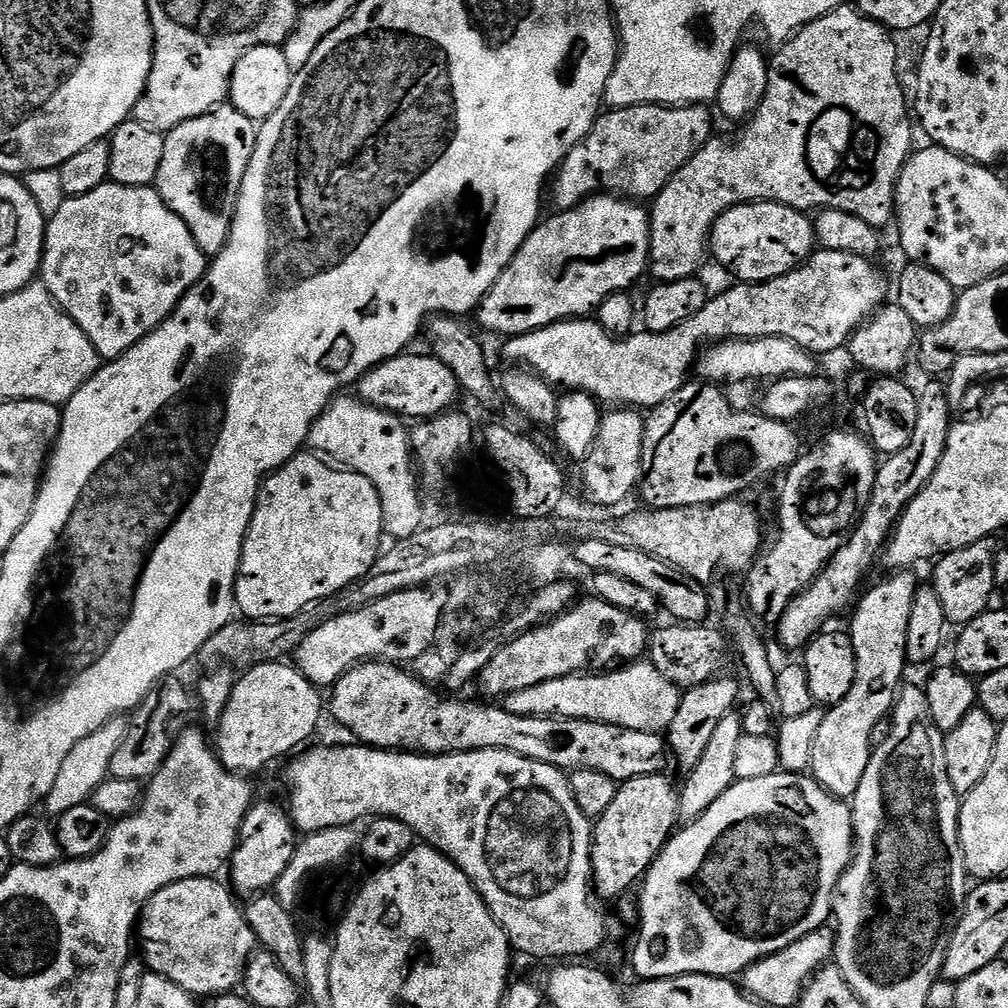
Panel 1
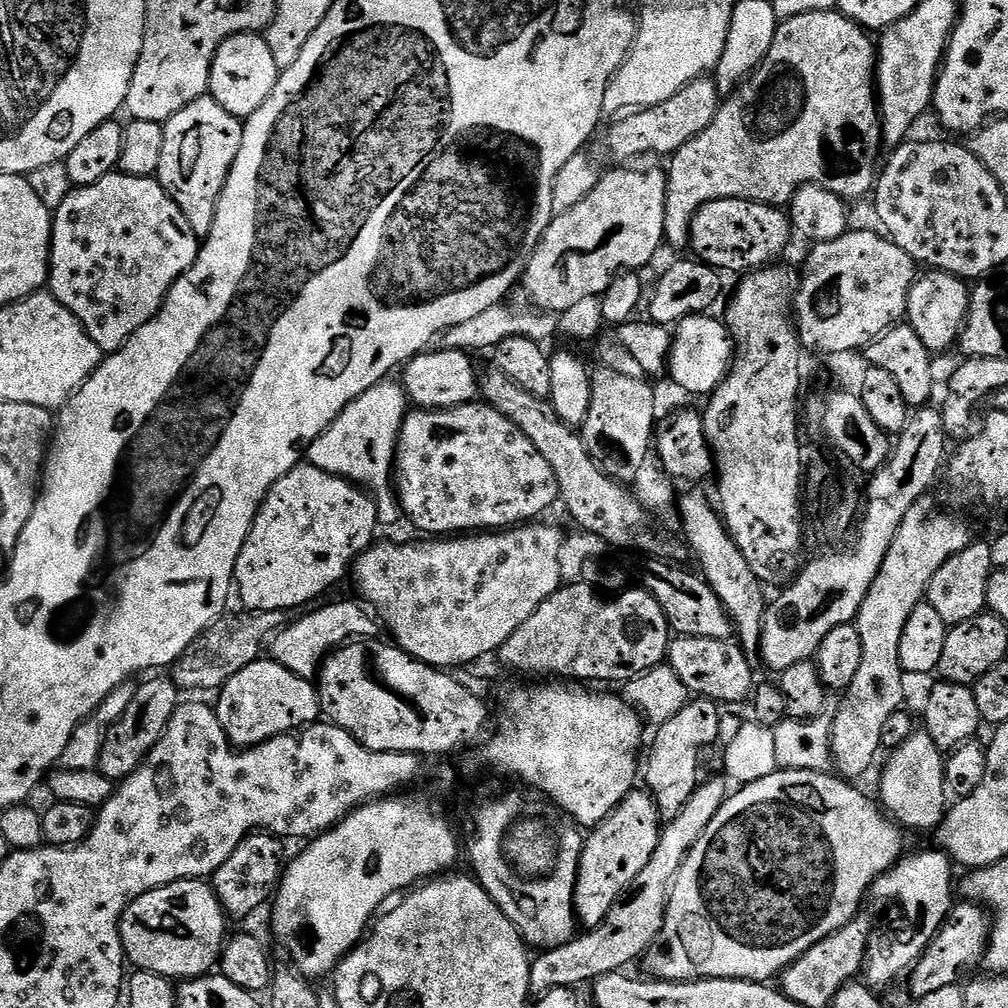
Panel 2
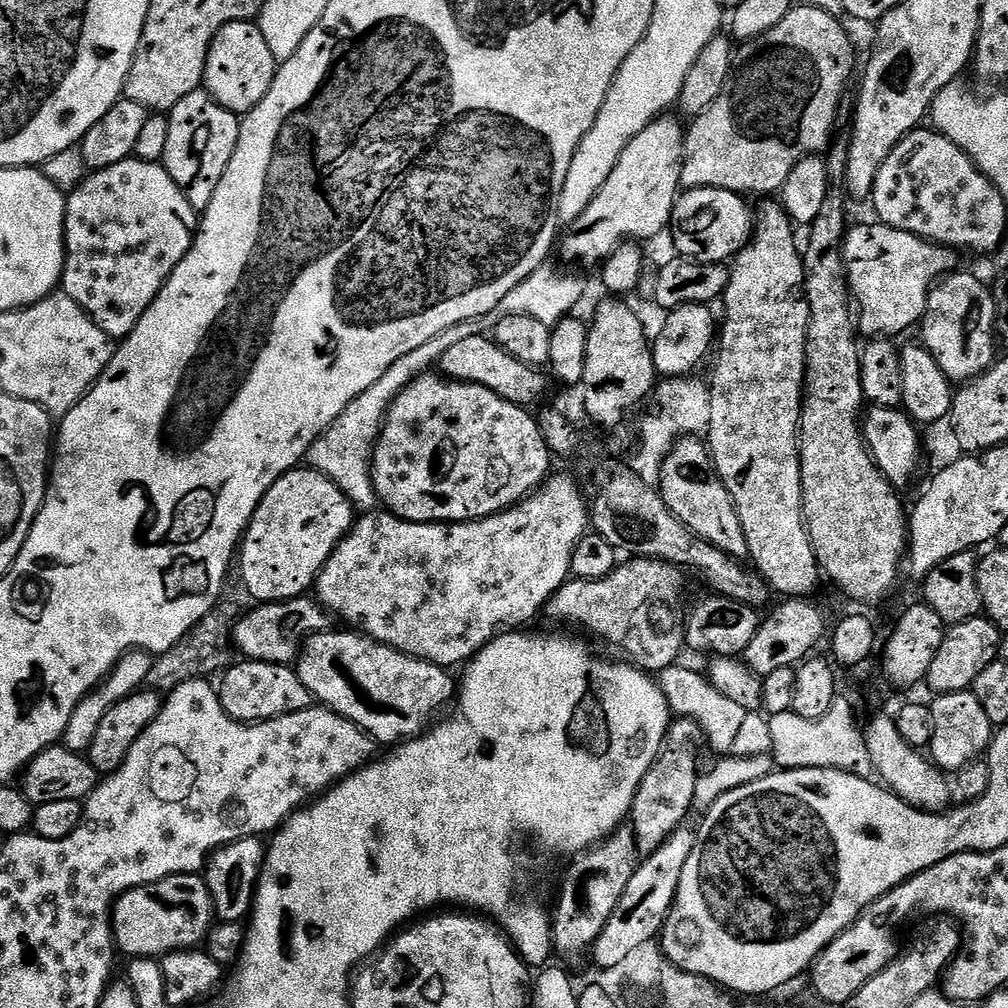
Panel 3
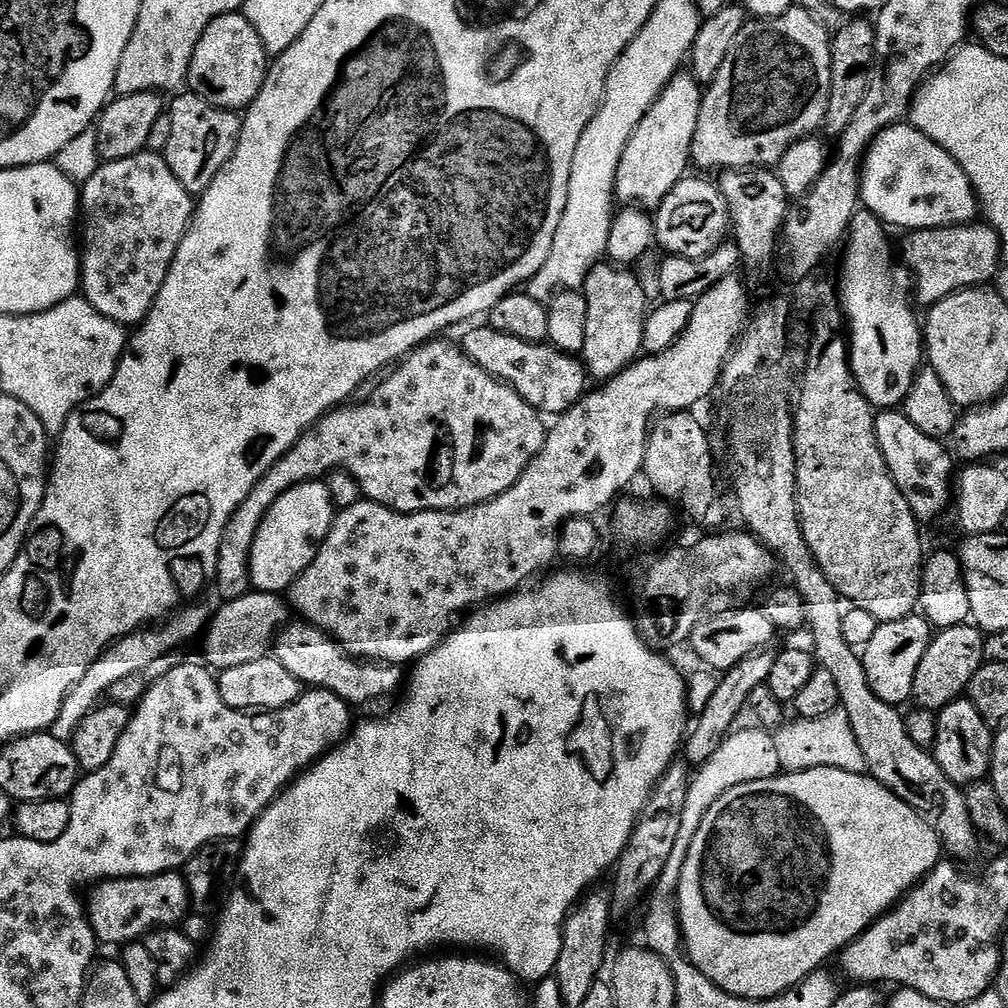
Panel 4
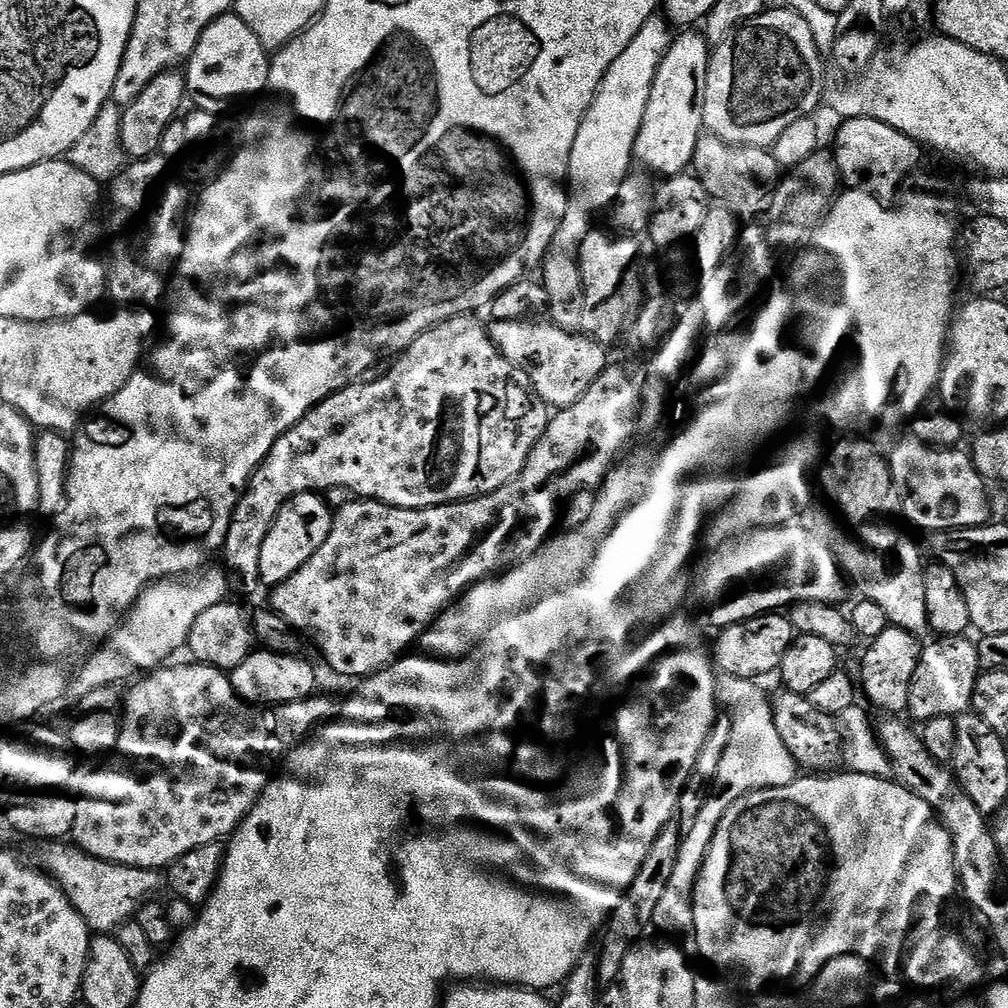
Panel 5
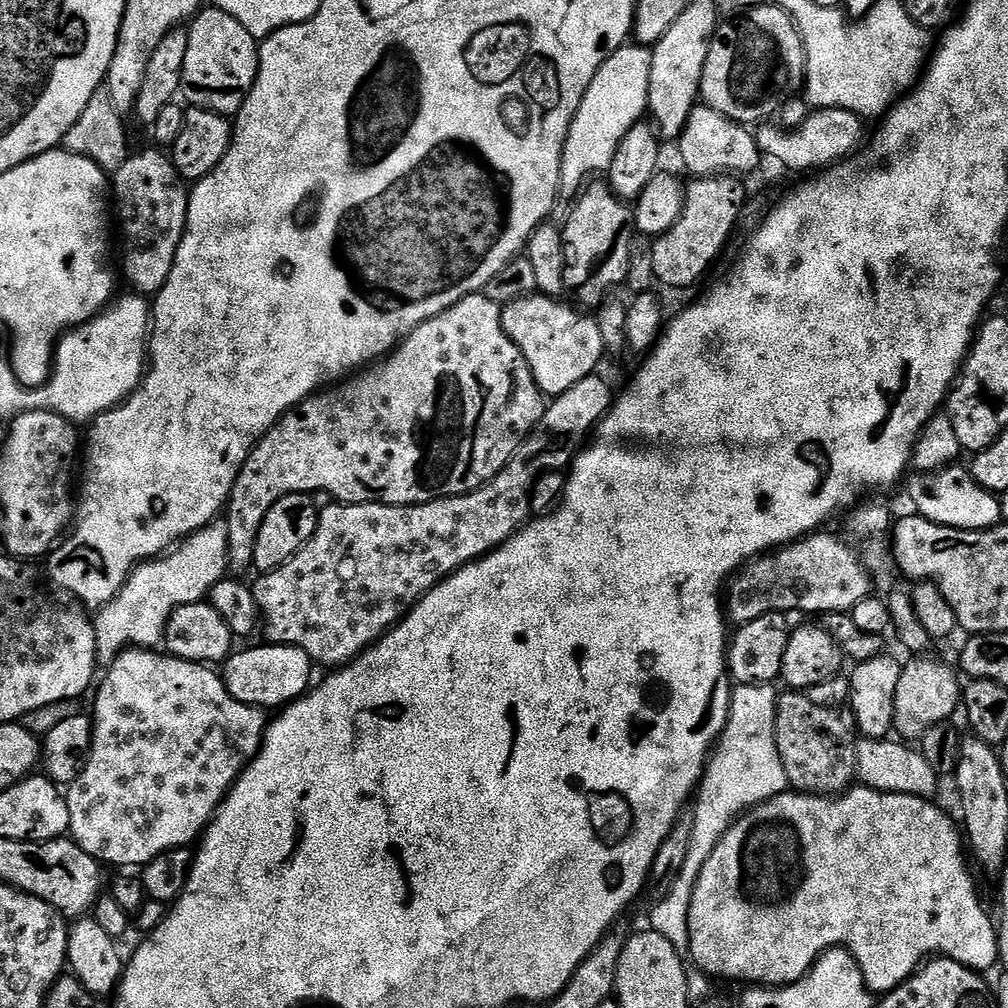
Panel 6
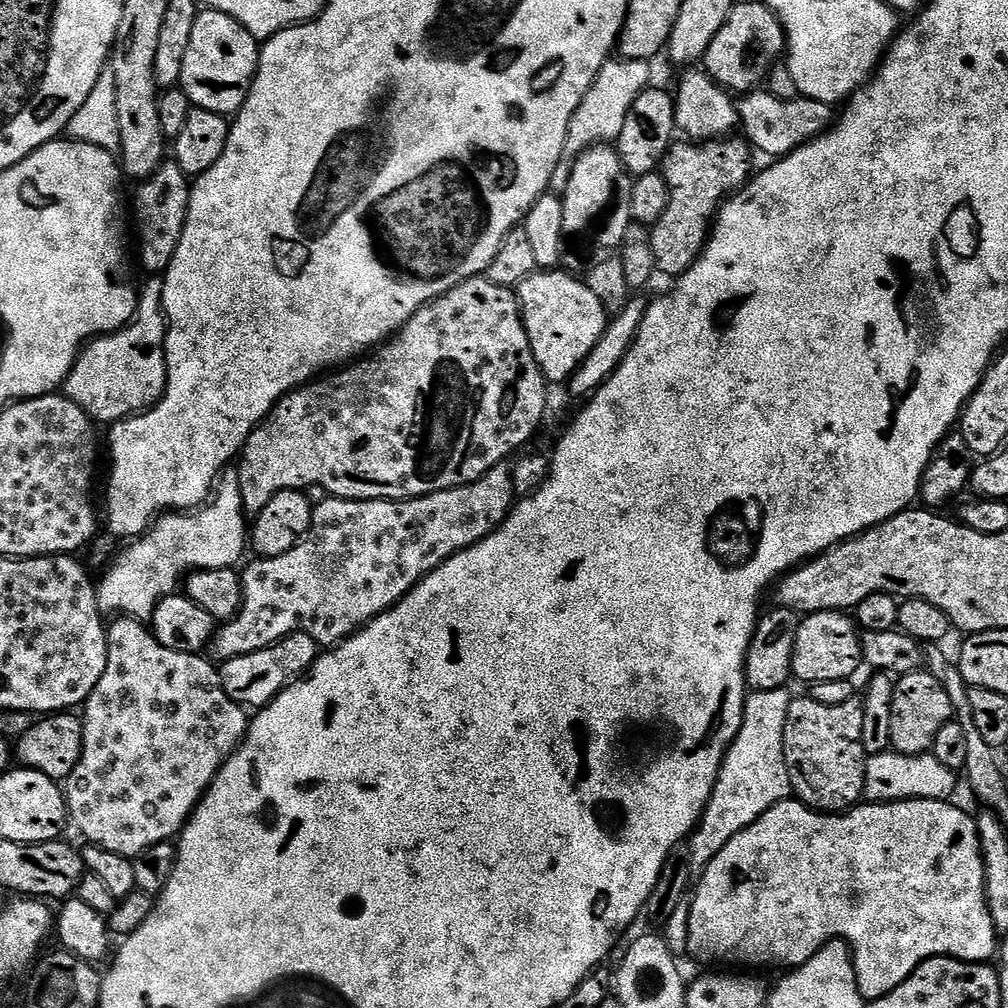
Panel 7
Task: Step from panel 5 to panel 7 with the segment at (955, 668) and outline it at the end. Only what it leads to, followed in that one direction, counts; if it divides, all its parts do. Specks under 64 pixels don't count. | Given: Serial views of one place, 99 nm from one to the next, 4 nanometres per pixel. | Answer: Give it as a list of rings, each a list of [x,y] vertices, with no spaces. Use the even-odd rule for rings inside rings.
[[[927,670],[899,677],[895,685],[894,714],[890,718],[891,751],[911,756],[931,753],[934,738],[938,738],[938,730],[942,730],[942,726],[946,726],[946,722],[954,716],[946,690]]]

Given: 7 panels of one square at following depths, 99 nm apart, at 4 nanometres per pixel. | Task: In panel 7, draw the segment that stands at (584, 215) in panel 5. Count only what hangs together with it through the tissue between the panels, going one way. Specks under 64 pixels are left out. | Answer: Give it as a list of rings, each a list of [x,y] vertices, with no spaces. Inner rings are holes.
[[[609,59],[602,66],[598,78],[590,86],[586,98],[574,110],[574,118],[570,118],[570,126],[566,134],[566,146],[562,150],[562,158],[558,158],[558,166],[552,175],[551,191],[562,194],[570,182],[570,170],[574,170],[574,162],[581,152],[594,148],[598,144],[614,142],[622,134],[622,126],[638,98],[638,94],[649,87],[652,76],[649,61]]]

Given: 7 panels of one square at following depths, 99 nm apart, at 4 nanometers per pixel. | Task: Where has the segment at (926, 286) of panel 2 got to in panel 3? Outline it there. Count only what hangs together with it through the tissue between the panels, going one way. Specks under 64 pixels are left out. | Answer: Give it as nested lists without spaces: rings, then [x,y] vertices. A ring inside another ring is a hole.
[[[957,270],[945,276],[928,293],[928,305],[918,325],[919,339],[934,354],[934,362],[942,366],[949,381],[967,382],[981,376],[998,359],[996,311],[991,287],[972,272]]]

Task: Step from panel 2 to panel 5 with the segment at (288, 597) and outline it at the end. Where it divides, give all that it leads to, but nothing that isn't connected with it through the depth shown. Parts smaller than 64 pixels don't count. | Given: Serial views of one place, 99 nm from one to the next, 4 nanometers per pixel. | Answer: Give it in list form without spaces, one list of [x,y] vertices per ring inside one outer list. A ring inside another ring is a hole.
[[[303,492],[290,499],[280,507],[258,554],[260,583],[264,586],[275,586],[290,578],[308,562],[314,550],[326,542],[332,525],[333,509],[328,507],[323,497],[314,492]]]

